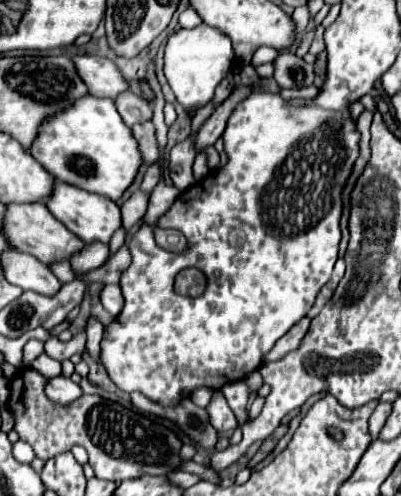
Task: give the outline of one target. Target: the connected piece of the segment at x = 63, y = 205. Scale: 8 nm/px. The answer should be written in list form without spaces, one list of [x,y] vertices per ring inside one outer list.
[[[55,181],[55,189],[51,199],[47,199],[47,207],[63,225],[67,225],[69,231],[73,231],[85,243],[93,243],[93,241],[109,243],[113,233],[119,231],[123,225],[121,209],[117,203],[113,203],[111,199],[105,199],[103,195],[95,195],[95,193],[87,193],[83,189],[71,187],[63,181]]]

